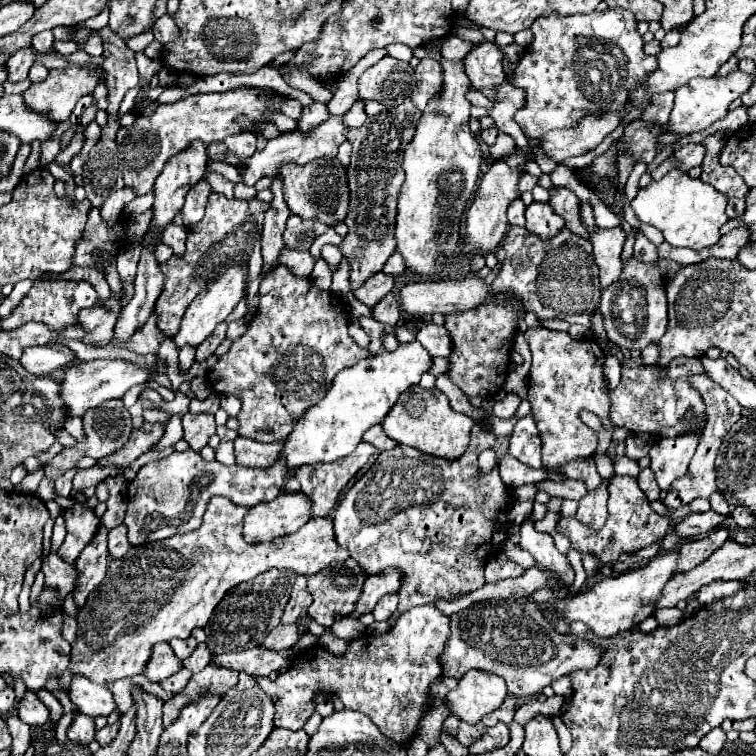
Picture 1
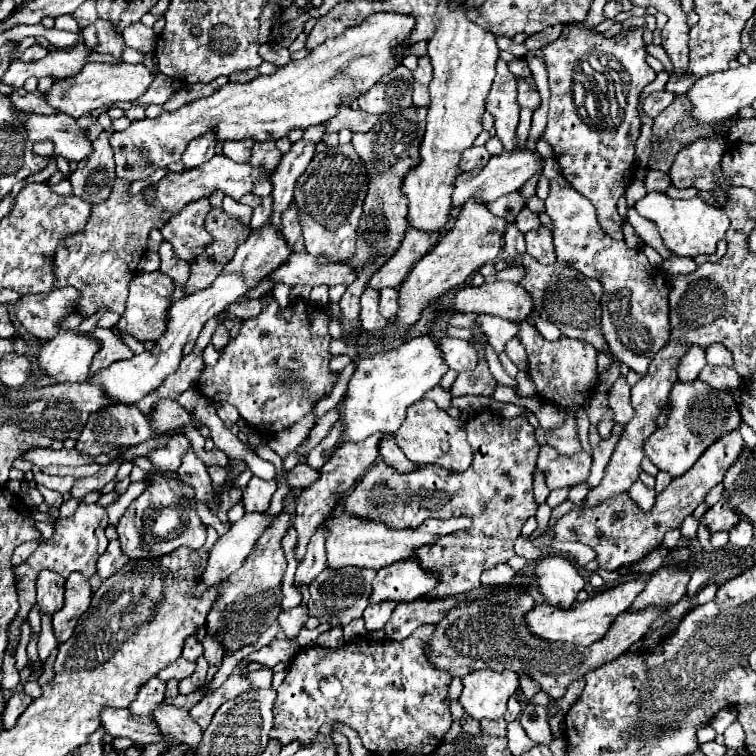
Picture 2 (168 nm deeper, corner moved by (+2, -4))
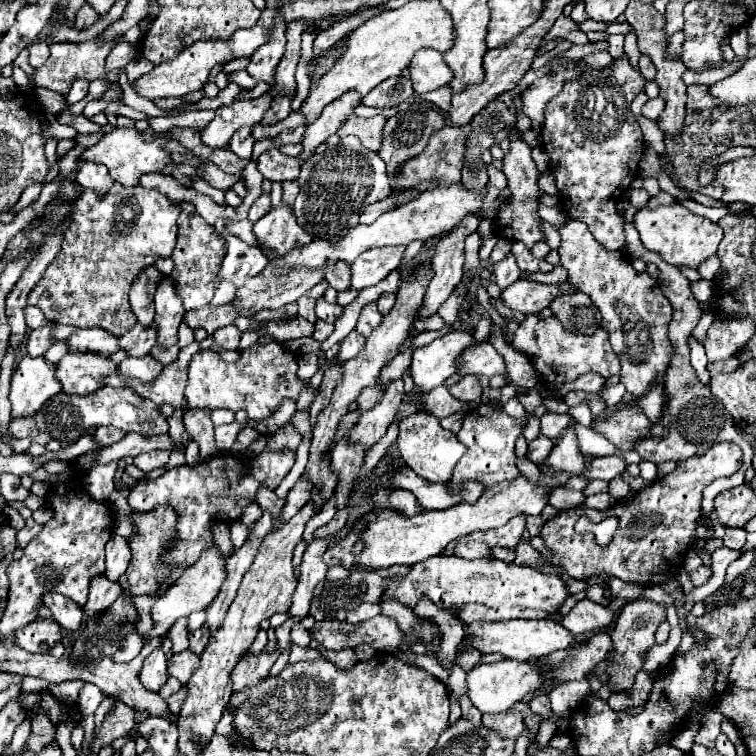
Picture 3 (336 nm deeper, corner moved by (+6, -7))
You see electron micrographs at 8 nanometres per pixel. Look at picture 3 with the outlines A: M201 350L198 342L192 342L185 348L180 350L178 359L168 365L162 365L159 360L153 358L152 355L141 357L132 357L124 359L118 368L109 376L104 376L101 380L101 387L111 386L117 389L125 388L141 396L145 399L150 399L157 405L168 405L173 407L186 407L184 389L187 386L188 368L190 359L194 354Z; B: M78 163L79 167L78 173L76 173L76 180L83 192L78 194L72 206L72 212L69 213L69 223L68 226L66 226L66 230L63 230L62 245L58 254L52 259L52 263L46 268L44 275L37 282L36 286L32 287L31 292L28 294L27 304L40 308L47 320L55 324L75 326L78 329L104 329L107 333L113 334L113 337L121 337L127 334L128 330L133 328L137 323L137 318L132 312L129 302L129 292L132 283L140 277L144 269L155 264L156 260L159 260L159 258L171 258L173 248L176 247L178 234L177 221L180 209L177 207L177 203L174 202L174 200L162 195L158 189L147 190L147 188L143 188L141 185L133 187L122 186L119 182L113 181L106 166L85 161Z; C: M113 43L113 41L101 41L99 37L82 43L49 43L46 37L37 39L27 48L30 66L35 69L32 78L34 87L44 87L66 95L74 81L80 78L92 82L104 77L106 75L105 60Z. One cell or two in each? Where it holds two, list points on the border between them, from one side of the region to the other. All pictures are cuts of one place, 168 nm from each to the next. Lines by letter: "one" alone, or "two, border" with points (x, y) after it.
A: two, border (164, 366), (161, 372), (151, 381), (124, 378), (120, 374), (118, 367)
B: two, border (114, 181), (103, 198), (99, 198), (89, 189), (83, 191)
C: two, border (49, 43), (49, 55), (42, 65), (35, 69)

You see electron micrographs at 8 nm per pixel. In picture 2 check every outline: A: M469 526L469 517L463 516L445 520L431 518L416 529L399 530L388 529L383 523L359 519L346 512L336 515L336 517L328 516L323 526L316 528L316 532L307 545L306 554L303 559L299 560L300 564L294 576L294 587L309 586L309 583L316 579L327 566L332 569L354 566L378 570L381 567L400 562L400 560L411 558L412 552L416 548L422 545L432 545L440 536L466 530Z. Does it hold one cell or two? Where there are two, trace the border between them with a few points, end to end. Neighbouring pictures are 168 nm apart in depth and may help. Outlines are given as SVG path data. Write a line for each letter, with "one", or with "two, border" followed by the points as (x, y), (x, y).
A: two, border (323, 525), (325, 530), (324, 557), (327, 565)

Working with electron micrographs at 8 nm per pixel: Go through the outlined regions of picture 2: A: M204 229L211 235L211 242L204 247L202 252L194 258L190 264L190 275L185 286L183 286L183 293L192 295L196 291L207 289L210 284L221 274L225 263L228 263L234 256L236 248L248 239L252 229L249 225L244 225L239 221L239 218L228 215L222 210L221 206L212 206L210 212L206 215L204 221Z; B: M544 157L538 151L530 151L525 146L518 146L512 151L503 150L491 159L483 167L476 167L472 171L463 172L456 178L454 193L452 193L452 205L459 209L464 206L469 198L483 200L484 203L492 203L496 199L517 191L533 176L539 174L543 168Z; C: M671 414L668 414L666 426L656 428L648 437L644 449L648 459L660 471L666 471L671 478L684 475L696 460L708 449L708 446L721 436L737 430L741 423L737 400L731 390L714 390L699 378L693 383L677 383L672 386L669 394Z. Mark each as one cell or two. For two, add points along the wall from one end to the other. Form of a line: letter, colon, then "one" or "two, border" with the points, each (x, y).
A: one
B: one
C: one

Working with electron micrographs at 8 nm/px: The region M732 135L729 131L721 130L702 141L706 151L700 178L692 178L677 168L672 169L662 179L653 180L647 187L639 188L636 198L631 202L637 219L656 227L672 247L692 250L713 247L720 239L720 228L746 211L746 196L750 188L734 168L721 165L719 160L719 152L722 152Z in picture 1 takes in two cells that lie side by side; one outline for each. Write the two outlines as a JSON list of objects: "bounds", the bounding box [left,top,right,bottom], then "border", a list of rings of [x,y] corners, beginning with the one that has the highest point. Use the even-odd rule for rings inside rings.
[{"bounds":[699,130,750,220],"border":[[[726,130],[716,131],[702,141],[701,144],[706,151],[699,178],[703,182],[710,183],[716,191],[726,196],[728,220],[736,219],[746,211],[746,196],[750,191],[734,168],[720,164],[719,152],[722,152],[732,135]]]},{"bounds":[631,168,729,250],"border":[[[677,168],[668,171],[662,179],[653,180],[647,187],[639,188],[631,206],[639,221],[656,227],[665,242],[676,248],[699,250],[713,247],[720,239],[720,228],[729,221],[726,196],[710,183],[692,178]]]}]

